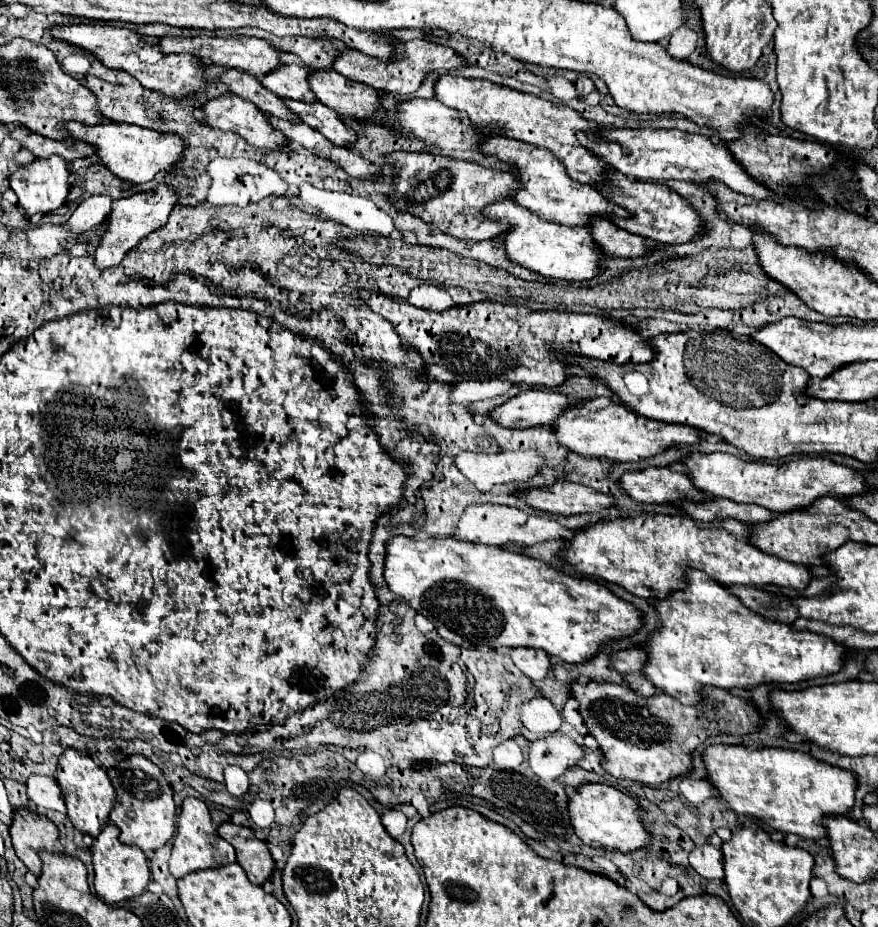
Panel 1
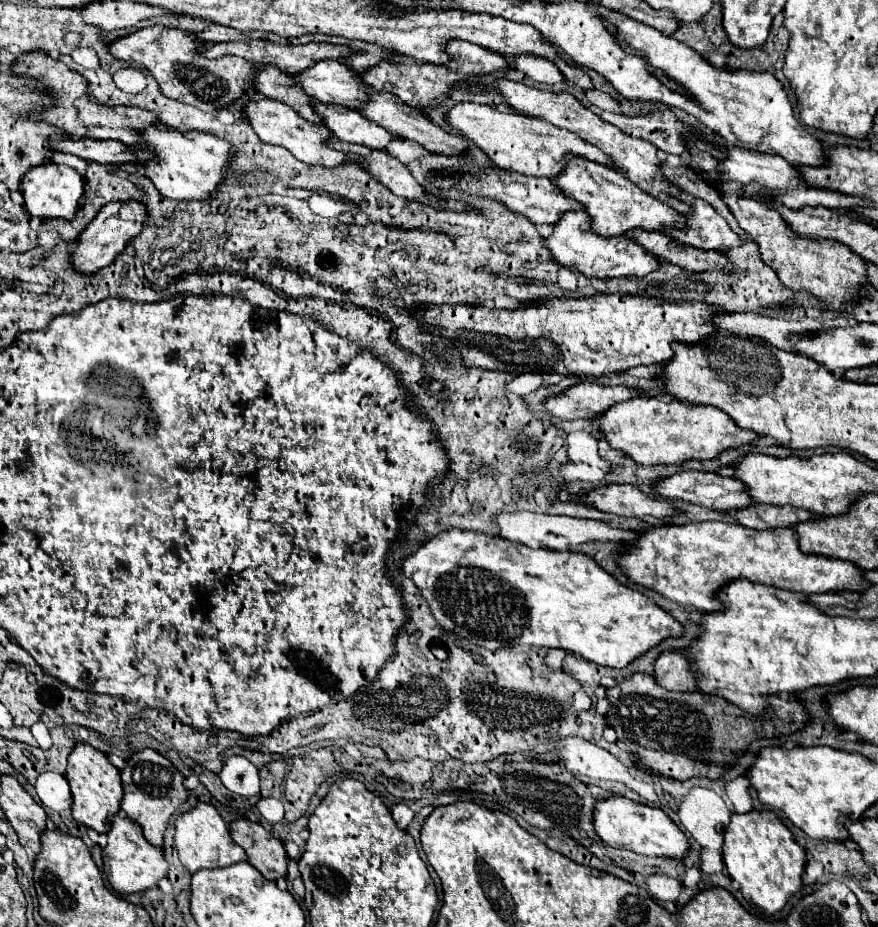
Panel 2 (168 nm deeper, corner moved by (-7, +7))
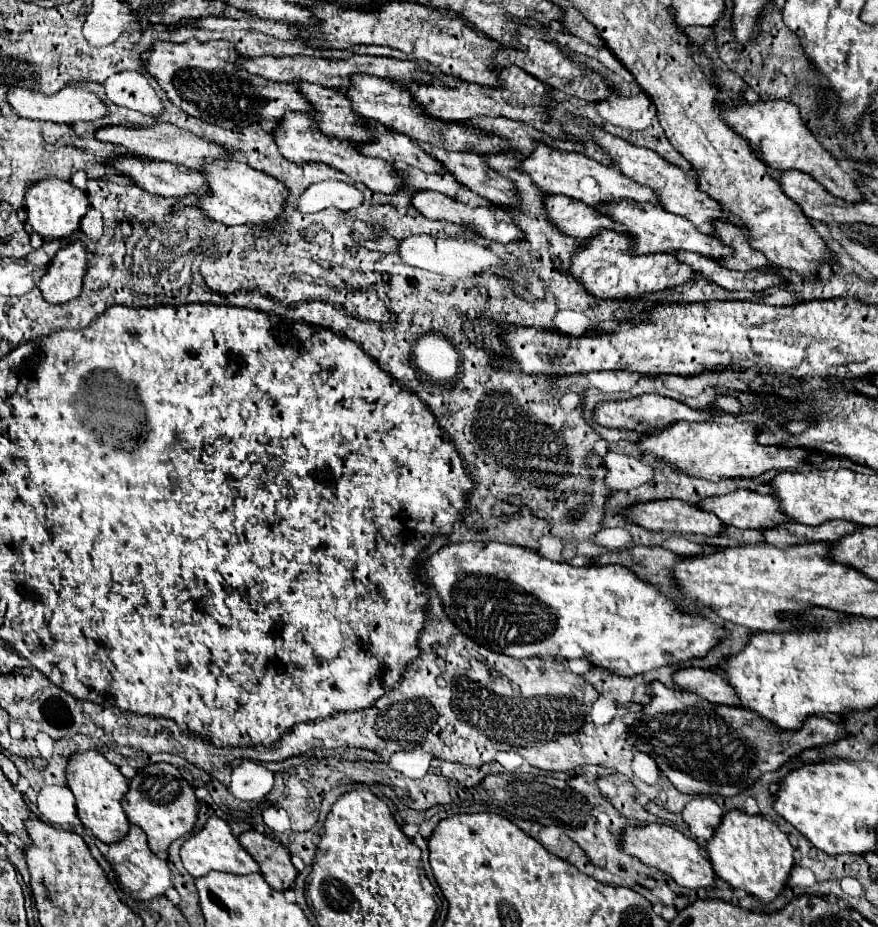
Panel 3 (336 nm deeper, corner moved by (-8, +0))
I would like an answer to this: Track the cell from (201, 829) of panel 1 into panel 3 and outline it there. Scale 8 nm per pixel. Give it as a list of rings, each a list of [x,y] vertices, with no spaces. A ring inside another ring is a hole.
[[[212,816],[206,826],[192,834],[180,848],[180,856],[182,856],[182,864],[184,868],[194,876],[202,876],[208,874],[210,870],[220,870],[220,872],[230,872],[230,874],[252,874],[252,872],[260,872],[258,862],[240,846],[238,838],[234,838],[230,826],[220,820],[218,816]]]

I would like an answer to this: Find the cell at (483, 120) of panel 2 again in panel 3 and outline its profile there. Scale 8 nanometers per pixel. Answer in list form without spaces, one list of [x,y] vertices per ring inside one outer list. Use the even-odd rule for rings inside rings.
[[[536,144],[536,150],[532,152],[532,156],[522,160],[520,168],[526,174],[530,174],[534,184],[538,188],[542,188],[546,194],[564,194],[564,196],[570,196],[574,200],[582,200],[584,204],[590,204],[594,208],[602,206],[602,204],[612,204],[612,202],[618,202],[618,200],[652,202],[652,204],[660,206],[658,196],[654,196],[652,188],[634,184],[634,180],[624,176],[620,170],[598,164],[592,158],[588,158],[584,154],[578,154],[578,152],[566,154],[566,152],[554,150],[546,144]]]

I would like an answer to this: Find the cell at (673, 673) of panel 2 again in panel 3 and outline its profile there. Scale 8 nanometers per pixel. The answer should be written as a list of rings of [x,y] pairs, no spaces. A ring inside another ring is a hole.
[[[686,668],[674,674],[674,682],[682,692],[694,692],[708,702],[728,704],[728,706],[742,706],[736,690],[714,670],[702,668]]]

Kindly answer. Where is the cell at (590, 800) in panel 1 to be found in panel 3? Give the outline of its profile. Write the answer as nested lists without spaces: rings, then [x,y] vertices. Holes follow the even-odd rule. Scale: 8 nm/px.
[[[644,824],[638,828],[628,826],[622,836],[622,850],[630,856],[638,856],[644,864],[658,868],[660,872],[668,874],[678,886],[698,890],[698,888],[712,888],[716,874],[706,852],[688,836],[678,832],[668,824]]]

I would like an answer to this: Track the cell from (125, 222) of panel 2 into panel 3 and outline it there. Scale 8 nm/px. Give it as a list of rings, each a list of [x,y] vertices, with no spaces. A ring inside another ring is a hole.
[[[72,242],[56,252],[48,270],[40,278],[42,298],[50,304],[62,304],[76,298],[82,290],[82,280],[88,268],[88,252],[80,242]]]

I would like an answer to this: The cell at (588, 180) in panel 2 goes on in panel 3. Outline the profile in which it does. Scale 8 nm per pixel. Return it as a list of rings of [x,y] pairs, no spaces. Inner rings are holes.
[[[622,200],[618,204],[600,206],[598,210],[612,216],[614,222],[618,222],[618,224],[622,224],[630,230],[632,240],[636,242],[636,252],[638,254],[674,254],[674,252],[686,250],[686,252],[696,252],[696,254],[702,254],[702,256],[710,256],[714,260],[728,258],[728,256],[734,254],[734,248],[728,248],[716,236],[704,236],[682,216],[666,212],[664,208],[654,206],[654,204],[638,204],[638,202]]]

